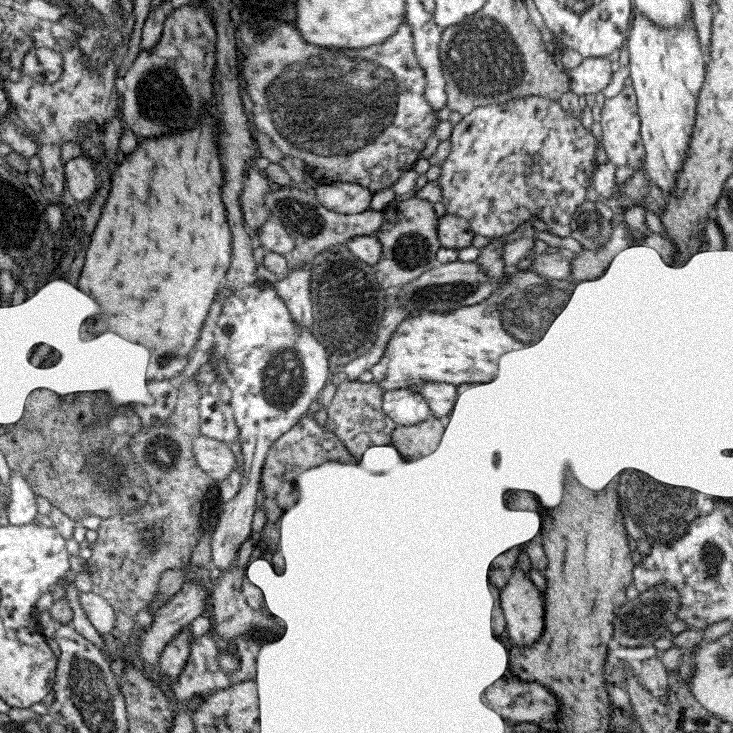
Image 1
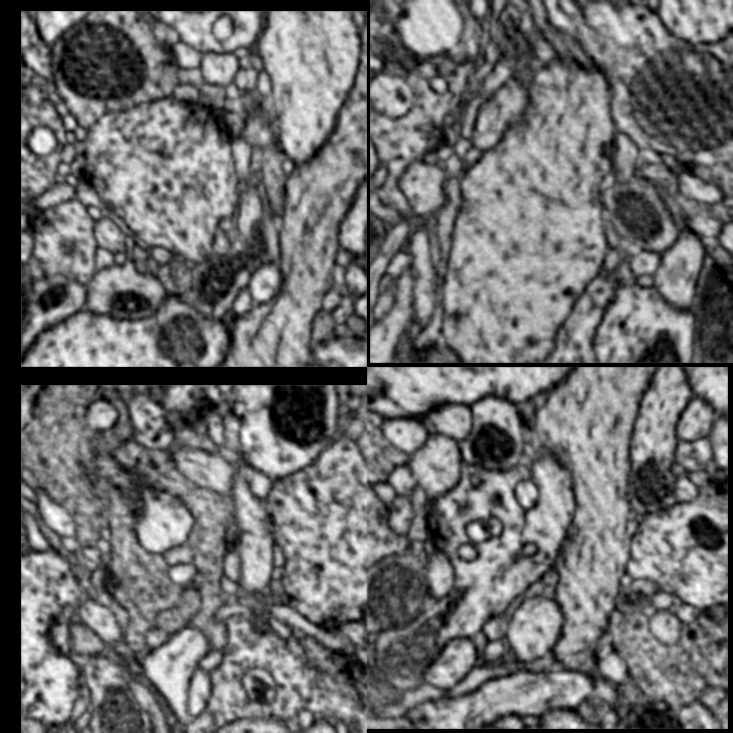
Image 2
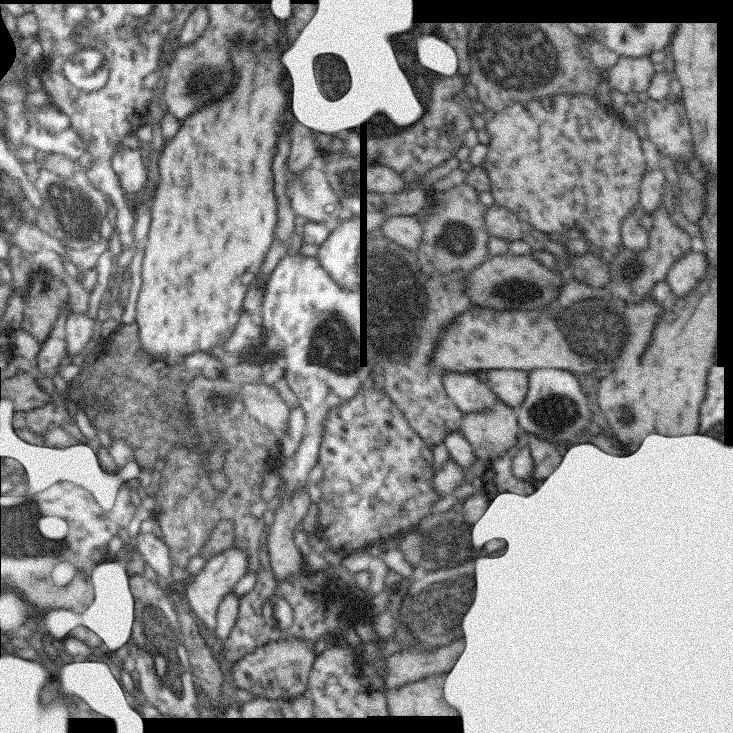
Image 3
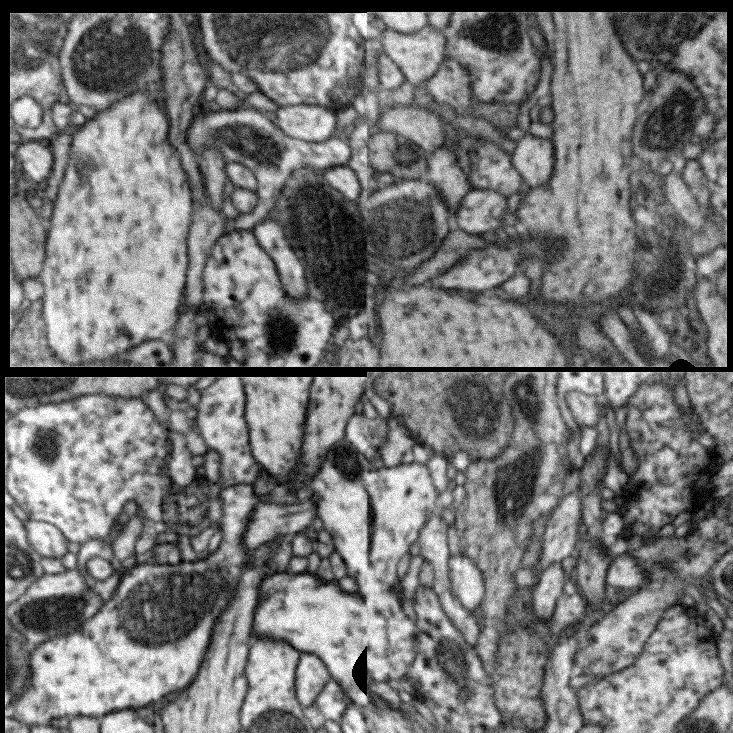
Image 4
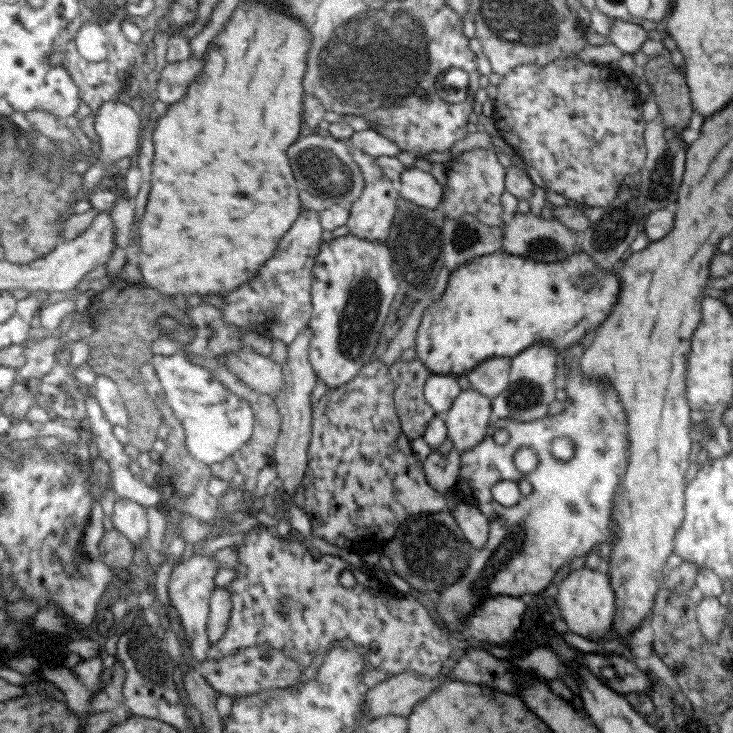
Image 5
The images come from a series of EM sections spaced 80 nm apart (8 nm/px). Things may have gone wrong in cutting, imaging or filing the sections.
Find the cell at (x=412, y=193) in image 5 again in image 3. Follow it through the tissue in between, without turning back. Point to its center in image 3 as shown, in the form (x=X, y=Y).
(x=404, y=231)

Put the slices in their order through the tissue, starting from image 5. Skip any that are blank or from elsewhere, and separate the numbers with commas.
5, 2, 3, 1, 4

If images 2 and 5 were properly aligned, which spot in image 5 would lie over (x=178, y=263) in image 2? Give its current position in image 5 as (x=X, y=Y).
(x=583, y=208)

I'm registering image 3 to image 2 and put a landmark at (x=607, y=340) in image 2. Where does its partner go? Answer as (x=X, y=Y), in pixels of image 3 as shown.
(x=280, y=310)

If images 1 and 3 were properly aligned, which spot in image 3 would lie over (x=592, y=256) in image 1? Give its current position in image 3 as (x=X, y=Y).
(x=642, y=267)

